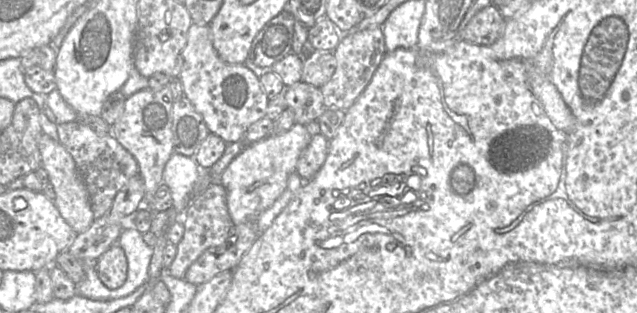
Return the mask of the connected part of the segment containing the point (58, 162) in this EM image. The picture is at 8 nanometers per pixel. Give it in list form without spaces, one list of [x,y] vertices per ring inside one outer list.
[[[45,133],[41,134],[38,147],[41,153],[42,167],[47,171],[56,194],[54,204],[61,216],[76,233],[79,234],[88,230],[95,218],[91,209],[87,188],[74,159],[59,141],[53,140]]]

